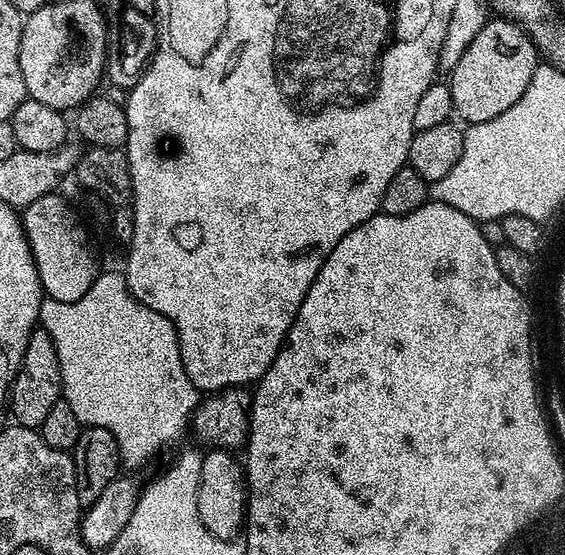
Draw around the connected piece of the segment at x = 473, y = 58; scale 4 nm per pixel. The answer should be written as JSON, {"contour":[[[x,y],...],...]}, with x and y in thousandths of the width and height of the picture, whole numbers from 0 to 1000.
{"contour":[[[890,31],[865,32],[864,43],[832,74],[825,95],[811,108],[811,117],[796,132],[800,189],[809,209],[816,207],[823,223],[834,225],[867,218],[881,204],[896,204],[938,153],[952,119],[952,94],[942,70],[920,43]]]}

